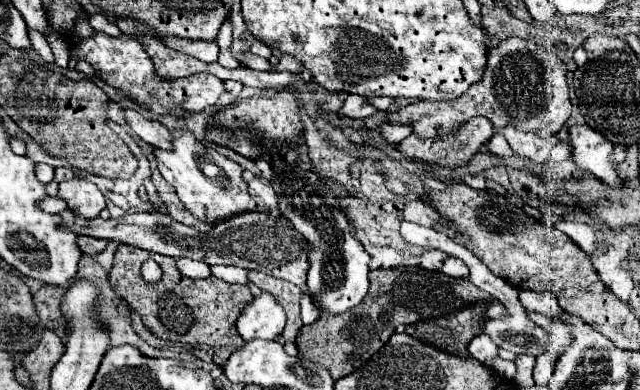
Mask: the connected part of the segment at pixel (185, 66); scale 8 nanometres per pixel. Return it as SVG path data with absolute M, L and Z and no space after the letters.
M141 37L141 43L145 45L145 51L149 53L151 61L155 63L155 73L161 79L181 79L189 77L195 73L211 73L223 81L227 79L237 79L243 85L267 89L269 87L269 73L259 73L259 77L253 77L253 71L249 67L239 67L239 69L225 69L217 61L215 63L203 63L195 57L187 57L181 51L173 51L165 47L161 41L153 37Z

